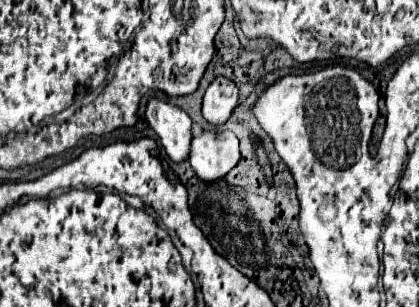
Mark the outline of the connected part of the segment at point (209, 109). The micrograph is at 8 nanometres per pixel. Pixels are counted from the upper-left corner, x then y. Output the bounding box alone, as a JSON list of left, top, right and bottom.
[202,76,238,126]

